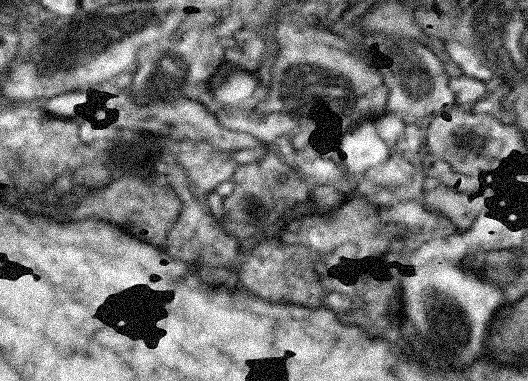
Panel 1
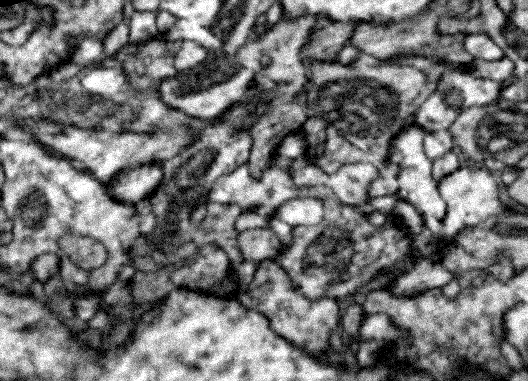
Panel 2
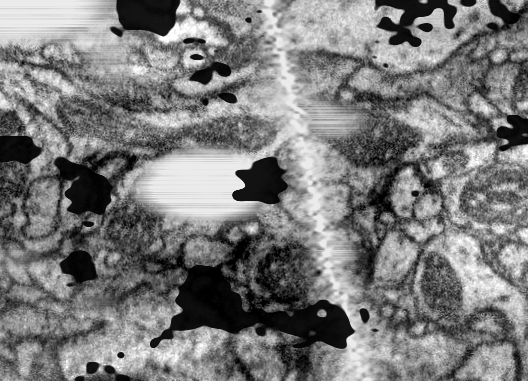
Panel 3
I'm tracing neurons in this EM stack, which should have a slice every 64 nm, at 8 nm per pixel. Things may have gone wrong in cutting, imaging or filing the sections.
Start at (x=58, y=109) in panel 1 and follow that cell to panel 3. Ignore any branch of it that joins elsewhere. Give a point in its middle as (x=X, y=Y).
(x=112, y=167)

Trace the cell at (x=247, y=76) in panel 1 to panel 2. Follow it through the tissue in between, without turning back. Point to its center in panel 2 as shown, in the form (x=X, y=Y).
(x=293, y=146)

